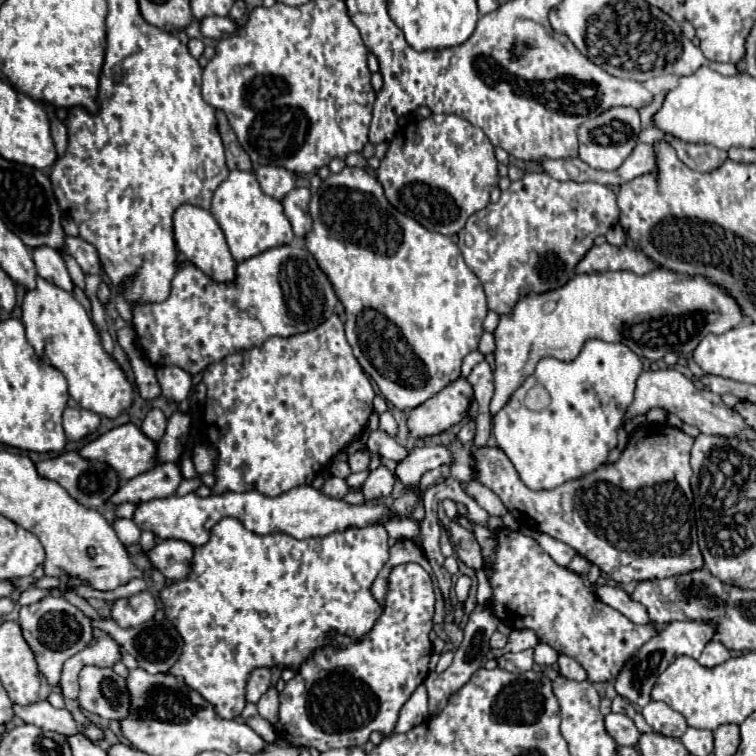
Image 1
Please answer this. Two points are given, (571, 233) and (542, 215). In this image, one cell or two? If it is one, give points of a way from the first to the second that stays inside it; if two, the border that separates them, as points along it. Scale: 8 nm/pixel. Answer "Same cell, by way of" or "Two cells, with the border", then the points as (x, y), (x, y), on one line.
Same cell, by way of (553, 226)

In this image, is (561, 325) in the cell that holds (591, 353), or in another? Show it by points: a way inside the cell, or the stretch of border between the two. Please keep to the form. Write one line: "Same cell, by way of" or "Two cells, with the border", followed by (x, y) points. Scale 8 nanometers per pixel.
Two cells, with the border (557, 359), (566, 362), (573, 361), (579, 355), (583, 345), (591, 339), (617, 343)

